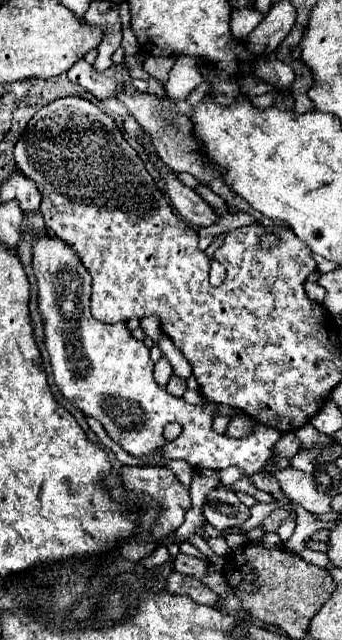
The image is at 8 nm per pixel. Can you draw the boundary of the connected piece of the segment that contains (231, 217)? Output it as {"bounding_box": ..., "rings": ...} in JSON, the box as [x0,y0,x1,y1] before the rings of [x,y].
{"bounding_box":[198,211,258,238],"rings":[[[226,211],[222,214],[220,222],[215,223],[208,227],[203,227],[198,231],[199,238],[207,236],[219,236],[221,233],[237,229],[242,226],[252,225],[258,223],[257,220],[249,215],[240,211]]]}

